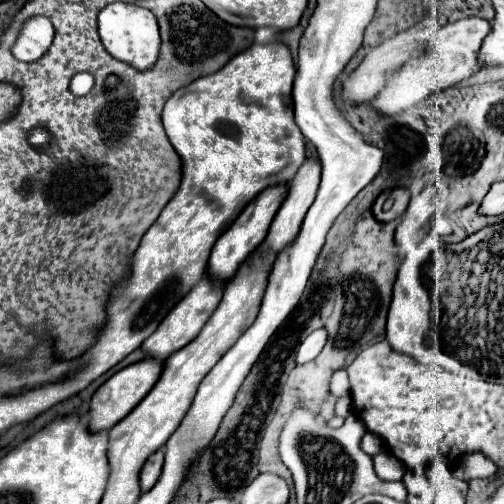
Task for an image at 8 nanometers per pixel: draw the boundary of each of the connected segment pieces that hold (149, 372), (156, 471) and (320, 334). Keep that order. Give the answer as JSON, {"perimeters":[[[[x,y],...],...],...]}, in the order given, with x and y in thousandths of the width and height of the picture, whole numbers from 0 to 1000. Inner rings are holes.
{"perimeters":[[[[290,710],[270,722],[250,726],[246,734],[230,738],[218,754],[210,754],[187,778],[187,786],[179,794],[179,837],[175,837],[179,857],[218,853],[226,841],[234,841],[234,833],[242,833],[242,825],[250,825],[250,817],[258,817],[258,810],[266,810],[266,802],[274,802],[274,794],[282,794],[282,786],[290,786],[290,778],[298,778],[298,770],[310,762],[317,738],[321,738],[321,718]]],[[[317,889],[313,897],[306,897],[306,905],[298,905],[278,937],[278,964],[282,964],[282,976],[294,976],[310,956],[313,956],[313,944],[321,937],[321,905],[325,905],[325,889]]],[[[635,651],[635,655],[623,655],[607,675],[599,675],[587,690],[587,722],[607,722],[615,714],[623,714],[639,690],[647,683],[647,655]]]]}

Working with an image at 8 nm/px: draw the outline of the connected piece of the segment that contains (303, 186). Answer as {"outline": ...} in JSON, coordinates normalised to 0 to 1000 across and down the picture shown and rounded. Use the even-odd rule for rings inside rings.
{"outline":[[[631,313],[607,317],[595,329],[583,357],[575,361],[571,389],[560,401],[560,409],[552,413],[552,421],[536,444],[528,484],[536,484],[536,492],[544,492],[544,500],[560,500],[560,492],[567,492],[567,484],[575,484],[575,476],[583,476],[583,468],[591,468],[591,452],[599,448],[599,437],[603,437],[615,405],[623,401],[631,365],[635,365],[635,321],[631,321]]]}

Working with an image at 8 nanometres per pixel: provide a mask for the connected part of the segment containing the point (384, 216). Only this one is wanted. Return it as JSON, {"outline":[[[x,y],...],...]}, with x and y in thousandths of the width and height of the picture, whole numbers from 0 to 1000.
{"outline":[[[778,373],[758,381],[742,405],[738,405],[738,425],[754,440],[774,440],[790,433],[813,401],[813,381],[806,373]]]}

